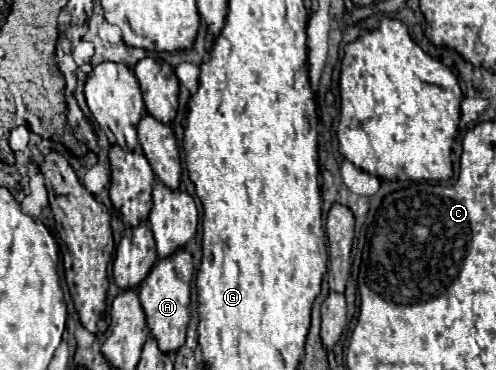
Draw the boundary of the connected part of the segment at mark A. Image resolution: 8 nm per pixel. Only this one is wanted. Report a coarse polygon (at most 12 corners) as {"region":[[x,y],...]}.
{"region":[[192,256],[160,260],[138,288],[150,334],[174,354],[190,320]]}

